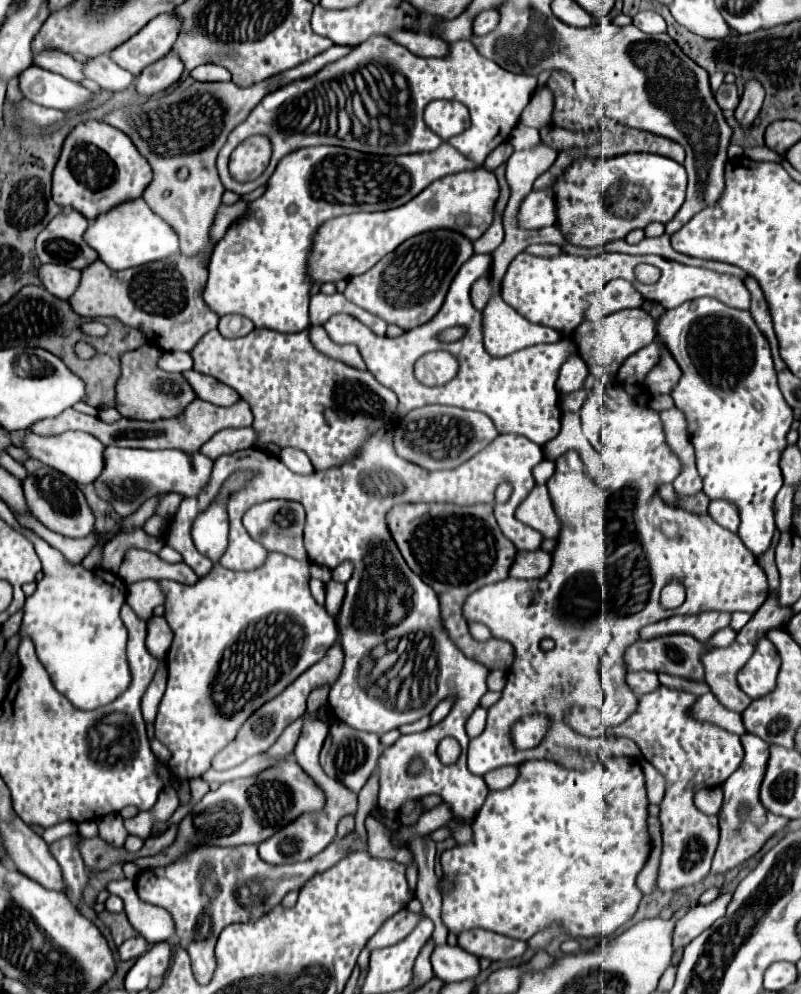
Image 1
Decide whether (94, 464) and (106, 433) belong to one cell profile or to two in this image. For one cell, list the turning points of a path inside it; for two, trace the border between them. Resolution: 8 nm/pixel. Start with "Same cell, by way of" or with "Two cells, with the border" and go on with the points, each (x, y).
Two cells, with the border (32, 433), (40, 436), (57, 436), (64, 432), (80, 431), (91, 434), (107, 447)

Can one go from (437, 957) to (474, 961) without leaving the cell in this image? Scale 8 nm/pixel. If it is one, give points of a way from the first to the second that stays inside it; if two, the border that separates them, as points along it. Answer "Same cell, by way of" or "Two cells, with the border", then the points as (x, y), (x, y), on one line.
Same cell, by way of (448, 954)

